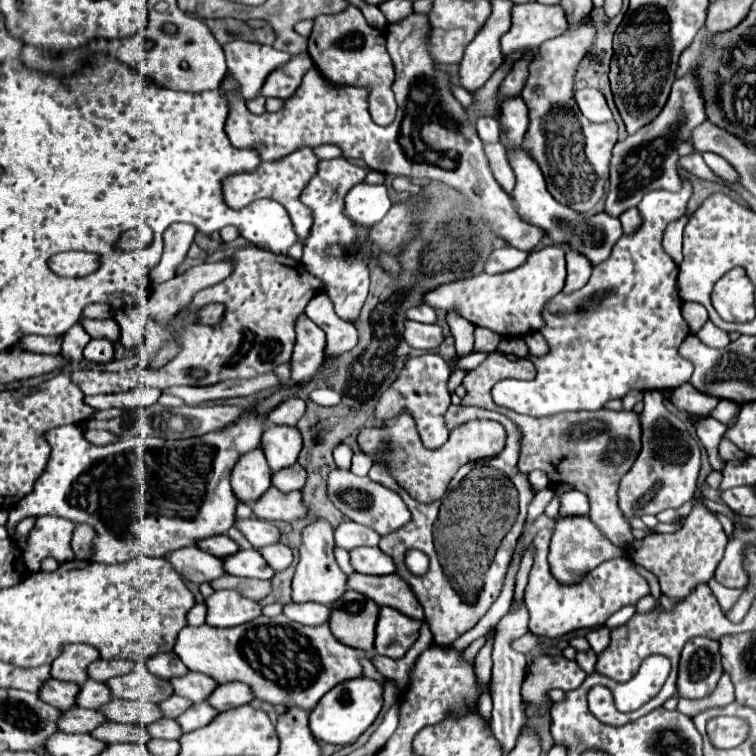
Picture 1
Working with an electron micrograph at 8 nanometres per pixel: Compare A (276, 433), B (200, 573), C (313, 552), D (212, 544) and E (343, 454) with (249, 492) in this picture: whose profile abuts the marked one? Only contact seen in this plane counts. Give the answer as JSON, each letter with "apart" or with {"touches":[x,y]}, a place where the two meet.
{"A":{"touches":[266,459]},"B":"apart","C":"apart","D":"apart","E":"apart"}

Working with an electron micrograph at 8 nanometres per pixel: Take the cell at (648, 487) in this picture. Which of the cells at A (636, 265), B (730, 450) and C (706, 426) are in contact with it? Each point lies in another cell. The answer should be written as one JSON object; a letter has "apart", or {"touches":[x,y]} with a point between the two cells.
{"A":{"touches":[652,390]},"B":"apart","C":{"touches":[696,439]}}

